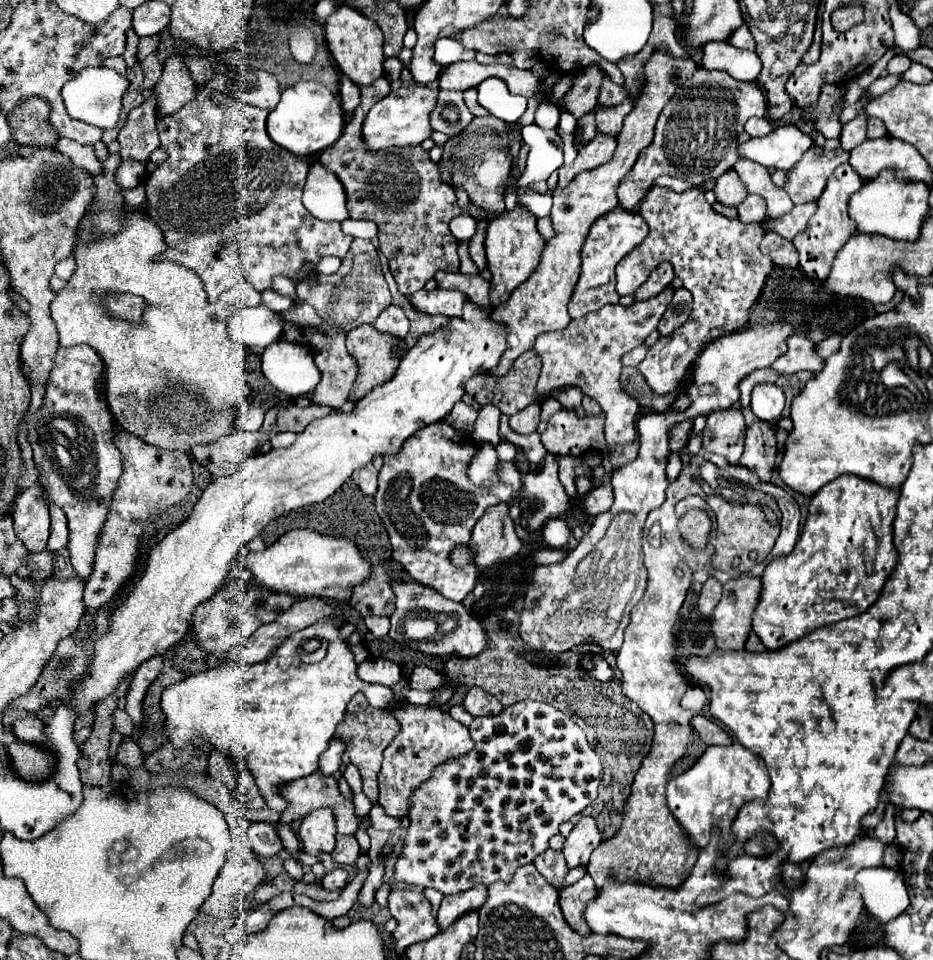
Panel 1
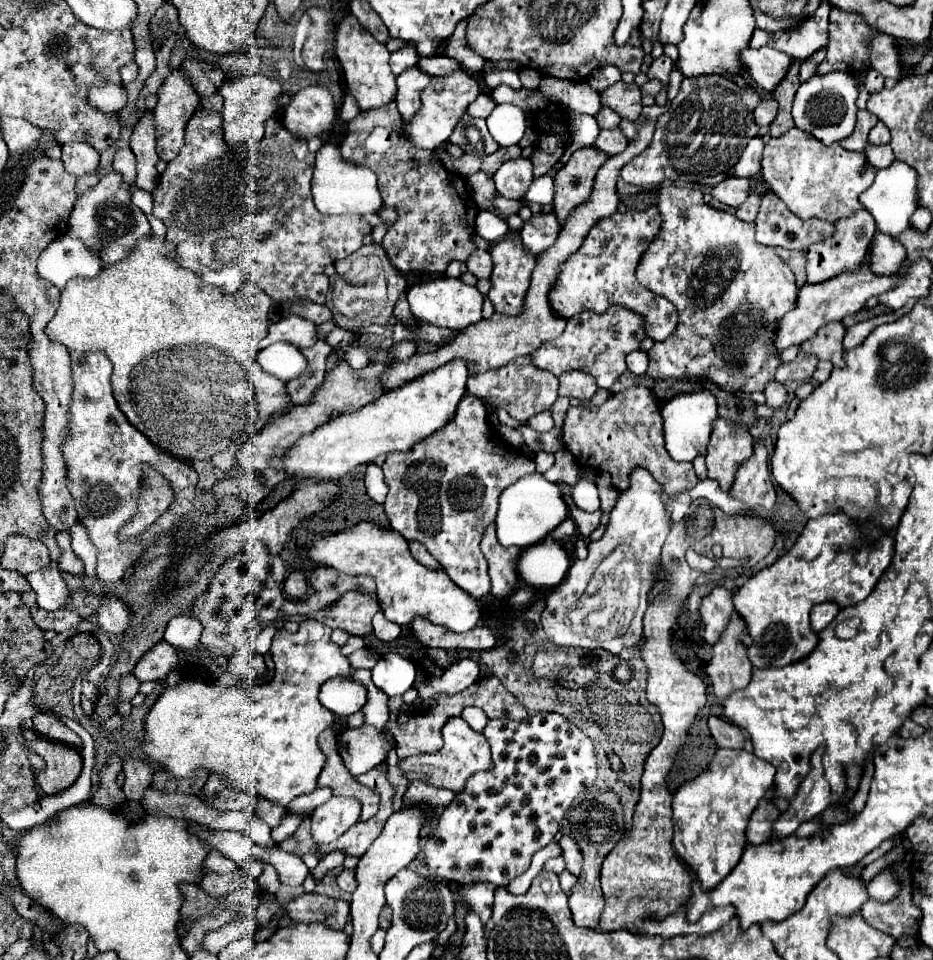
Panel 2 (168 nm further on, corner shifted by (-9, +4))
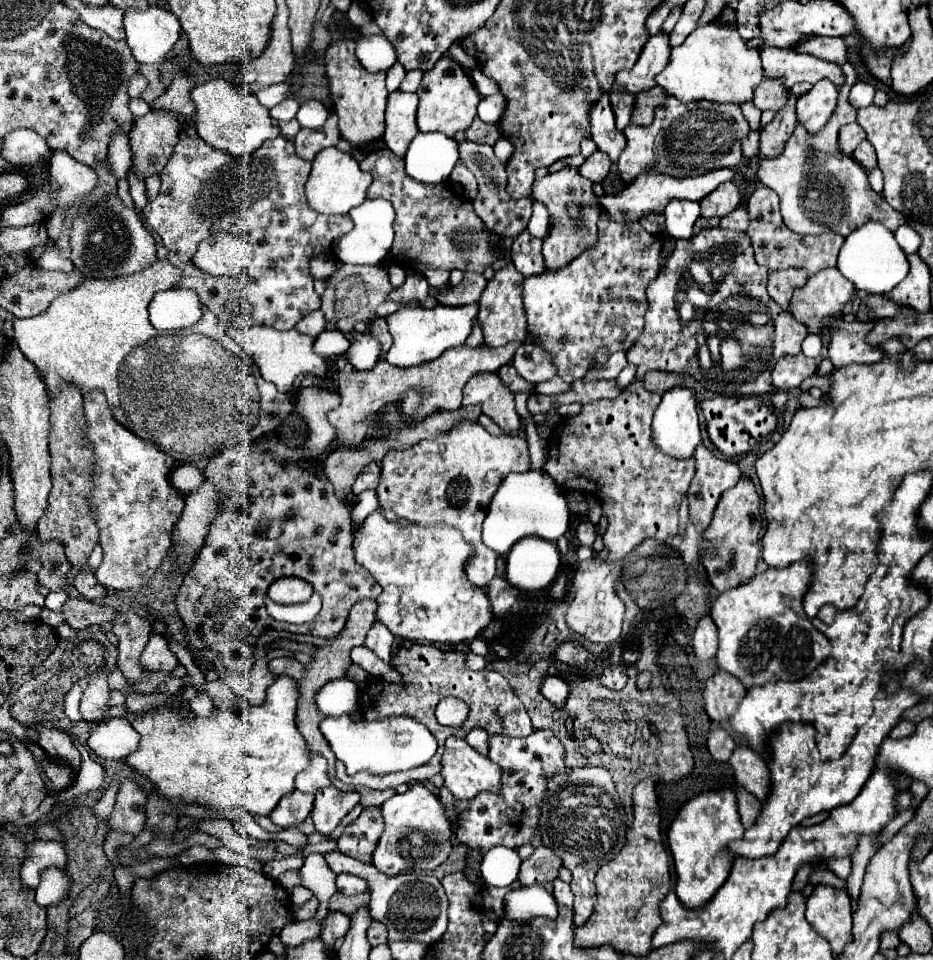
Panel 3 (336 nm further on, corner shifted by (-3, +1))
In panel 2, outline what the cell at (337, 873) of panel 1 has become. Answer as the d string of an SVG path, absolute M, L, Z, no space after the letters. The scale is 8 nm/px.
M342 870L336 878L336 884L344 890L344 892L352 892L352 888L356 888L356 880L354 880L354 870Z

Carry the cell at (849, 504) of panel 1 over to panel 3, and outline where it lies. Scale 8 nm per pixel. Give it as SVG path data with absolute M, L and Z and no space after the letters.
M796 563L788 569L768 569L754 575L746 585L738 585L716 597L710 609L710 617L718 627L720 647L716 653L718 669L736 677L744 689L754 685L766 685L770 681L800 681L808 677L822 661L830 657L830 641L810 623L802 611L802 595L810 585L810 563Z

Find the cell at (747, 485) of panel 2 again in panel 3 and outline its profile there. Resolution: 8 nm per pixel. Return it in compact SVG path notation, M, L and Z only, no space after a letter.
M740 479L734 489L726 491L718 501L714 519L704 531L700 543L702 563L706 567L708 579L718 593L734 589L746 583L756 573L756 561L760 557L760 537L762 537L762 499L750 479Z

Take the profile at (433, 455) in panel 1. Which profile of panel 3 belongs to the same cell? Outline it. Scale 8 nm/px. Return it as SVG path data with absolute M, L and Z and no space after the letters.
M460 421L448 435L422 441L408 451L388 453L382 461L382 477L376 489L380 507L416 523L446 523L462 531L464 539L476 547L476 559L466 565L466 577L478 587L486 587L496 575L498 553L482 543L482 523L488 505L508 473L526 473L530 455L526 439L520 435L492 435L478 423Z

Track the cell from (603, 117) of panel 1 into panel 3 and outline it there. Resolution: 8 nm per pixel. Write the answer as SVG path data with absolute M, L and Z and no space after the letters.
M596 151L590 159L584 161L584 165L578 169L578 173L586 179L590 179L592 183L600 183L610 169L610 159L606 155L602 155L602 151Z

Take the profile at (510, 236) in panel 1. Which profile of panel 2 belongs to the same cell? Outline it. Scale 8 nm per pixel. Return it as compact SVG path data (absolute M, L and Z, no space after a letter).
M520 238L498 240L490 248L490 254L492 254L492 260L494 260L494 270L492 270L492 276L490 276L492 286L490 286L490 292L486 296L492 300L496 312L514 316L524 306L524 296L526 296L526 290L528 290L528 284L530 284L532 270L536 266L536 256L524 250L524 244L520 242Z

